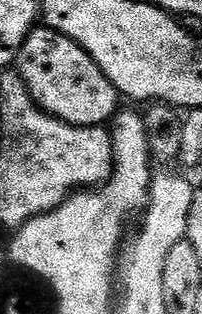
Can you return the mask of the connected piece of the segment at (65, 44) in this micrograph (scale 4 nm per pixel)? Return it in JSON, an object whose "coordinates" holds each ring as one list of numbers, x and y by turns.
{"coordinates":[[36,25,27,37,17,59,17,72,37,105,63,122,106,127,120,113,120,92,113,88,109,76,97,68,93,56,89,56,81,44,69,40,69,36,48,26]]}

